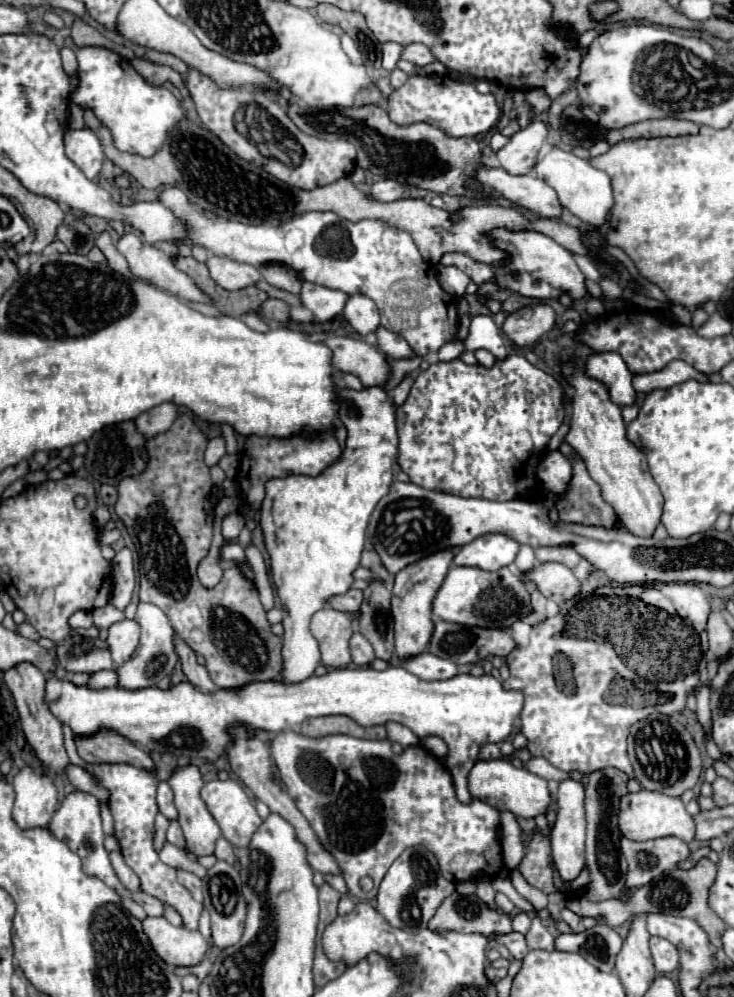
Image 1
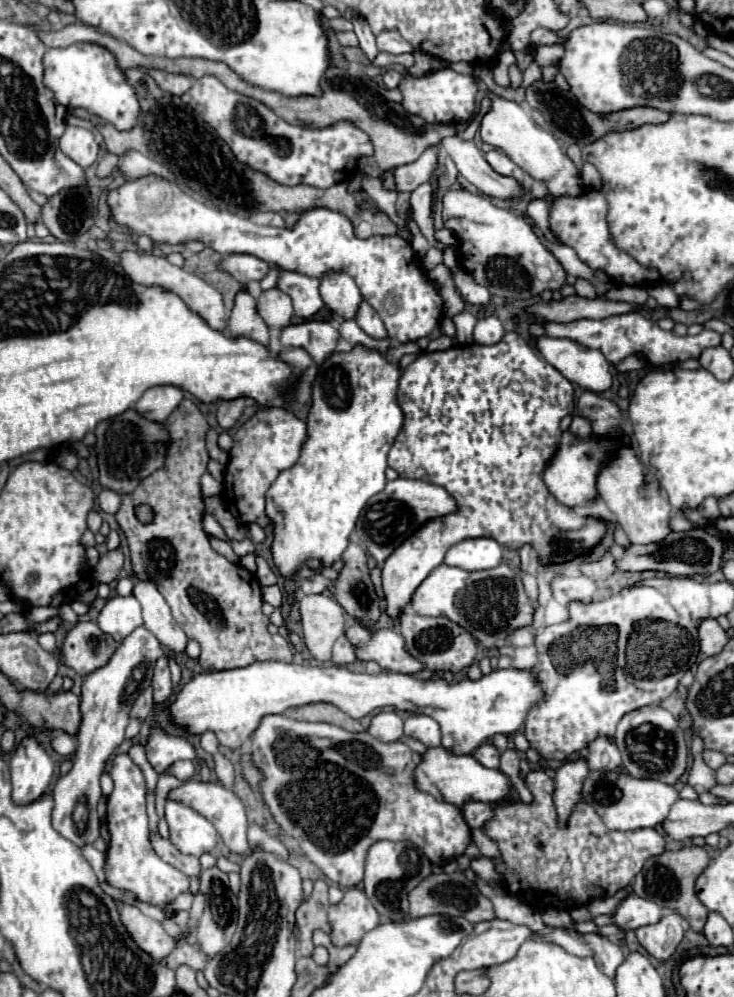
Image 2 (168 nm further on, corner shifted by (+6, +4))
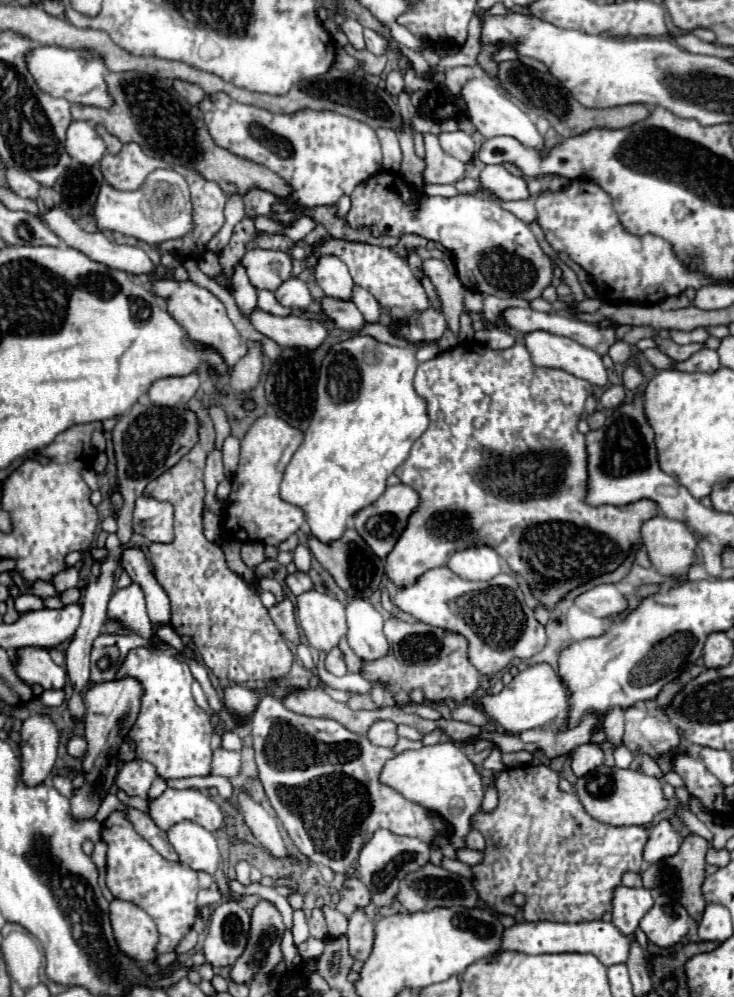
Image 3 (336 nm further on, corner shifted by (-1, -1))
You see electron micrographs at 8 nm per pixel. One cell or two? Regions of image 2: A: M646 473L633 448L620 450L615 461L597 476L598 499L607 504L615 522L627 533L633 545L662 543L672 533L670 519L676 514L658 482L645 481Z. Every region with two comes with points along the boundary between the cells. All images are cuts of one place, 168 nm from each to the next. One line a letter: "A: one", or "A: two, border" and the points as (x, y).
A: one

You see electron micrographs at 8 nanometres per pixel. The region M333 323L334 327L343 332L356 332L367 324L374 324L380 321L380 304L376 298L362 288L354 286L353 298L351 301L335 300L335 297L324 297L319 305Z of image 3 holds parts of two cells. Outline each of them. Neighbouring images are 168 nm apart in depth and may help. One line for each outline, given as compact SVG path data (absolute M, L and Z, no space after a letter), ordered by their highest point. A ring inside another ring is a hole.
M355 285L351 301L356 305L356 308L359 308L367 324L374 324L380 321L380 304L368 290Z
M324 297L319 305L319 310L323 311L333 323L334 327L343 332L356 332L367 323L364 321L359 308L352 301L335 300L335 297Z

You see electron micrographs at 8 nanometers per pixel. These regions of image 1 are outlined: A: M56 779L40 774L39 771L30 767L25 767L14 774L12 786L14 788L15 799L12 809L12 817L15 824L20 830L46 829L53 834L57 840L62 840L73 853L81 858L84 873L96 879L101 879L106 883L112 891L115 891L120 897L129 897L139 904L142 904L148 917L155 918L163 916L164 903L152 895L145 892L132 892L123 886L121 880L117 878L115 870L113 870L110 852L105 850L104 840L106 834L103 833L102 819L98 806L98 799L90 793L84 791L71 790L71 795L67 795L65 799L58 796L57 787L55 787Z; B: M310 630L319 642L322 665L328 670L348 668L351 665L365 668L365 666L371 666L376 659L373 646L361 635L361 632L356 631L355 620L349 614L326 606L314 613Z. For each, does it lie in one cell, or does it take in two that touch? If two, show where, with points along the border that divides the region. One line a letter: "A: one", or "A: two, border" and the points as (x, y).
A: two, border (60, 799), (55, 812), (50, 818), (48, 827)
B: two, border (355, 629), (349, 639), (352, 664)

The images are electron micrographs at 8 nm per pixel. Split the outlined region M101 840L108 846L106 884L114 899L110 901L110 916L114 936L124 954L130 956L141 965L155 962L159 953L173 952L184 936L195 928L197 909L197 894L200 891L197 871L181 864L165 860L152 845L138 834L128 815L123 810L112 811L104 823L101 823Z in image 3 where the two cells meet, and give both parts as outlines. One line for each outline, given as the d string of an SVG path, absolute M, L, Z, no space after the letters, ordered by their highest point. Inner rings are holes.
M120 809L112 811L107 820L101 823L101 840L104 840L108 846L105 881L110 893L113 894L114 899L132 902L152 918L153 922L156 923L160 936L157 944L158 953L173 952L181 939L187 936L191 929L195 928L196 925L193 924L196 920L196 914L201 914L200 910L197 909L197 894L200 891L197 871L181 864L181 862L168 861L160 856L152 848L152 845L136 832L132 822L128 820L128 815Z
M126 900L110 901L110 916L114 936L124 954L141 965L155 962L158 958L159 932L152 918Z

